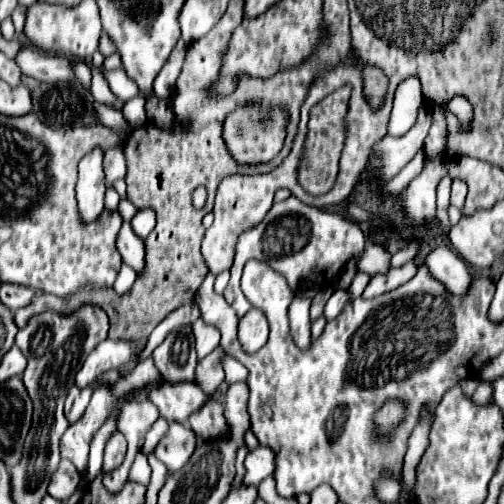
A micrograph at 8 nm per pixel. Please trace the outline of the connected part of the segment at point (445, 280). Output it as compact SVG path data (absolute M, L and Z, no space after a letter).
M446 244L434 248L424 260L428 272L438 278L452 294L466 294L472 274L466 262Z

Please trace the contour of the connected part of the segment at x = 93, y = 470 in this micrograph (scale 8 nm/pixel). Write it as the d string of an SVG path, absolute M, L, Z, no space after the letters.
M110 418L102 430L98 430L98 434L92 440L92 448L90 448L90 464L88 464L88 472L86 472L86 482L90 484L94 480L94 476L100 474L102 470L102 454L104 454L104 446L110 438L110 434L114 432L114 418Z

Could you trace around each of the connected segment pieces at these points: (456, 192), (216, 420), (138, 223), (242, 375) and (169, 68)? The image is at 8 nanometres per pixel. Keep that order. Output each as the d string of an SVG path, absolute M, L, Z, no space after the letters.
M454 180L452 182L452 198L450 198L450 204L454 204L458 210L462 210L464 208L464 202L466 202L466 182Z
M208 398L206 404L194 412L188 422L190 428L202 438L202 440L216 440L226 434L226 422L222 414L222 402L218 398Z
M150 208L140 210L132 220L132 228L134 228L136 236L140 236L142 240L154 230L154 226L156 226L156 216L154 216L154 210L150 210Z
M228 358L226 360L226 382L228 384L232 384L234 380L238 382L242 382L242 380L246 380L248 378L248 370L246 370L246 366L242 364L242 362L238 362L238 360L234 360L234 358Z
M181 38L178 40L174 47L174 52L170 54L164 70L156 76L154 80L154 92L160 96L160 98L168 98L172 94L172 88L174 88L174 82L182 70L182 62L185 61L186 52L188 46L186 42Z

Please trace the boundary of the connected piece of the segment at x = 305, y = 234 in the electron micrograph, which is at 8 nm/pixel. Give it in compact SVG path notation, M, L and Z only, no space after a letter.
M290 196L288 200L274 204L256 228L246 230L238 236L234 262L230 268L230 282L224 290L224 298L236 310L238 318L242 318L250 310L250 303L240 287L240 279L244 264L252 258L266 262L272 270L282 274L290 290L296 292L302 282L334 282L340 270L346 266L346 262L364 250L364 242L366 238L358 222L334 212L324 212L316 206L300 202L296 196Z

